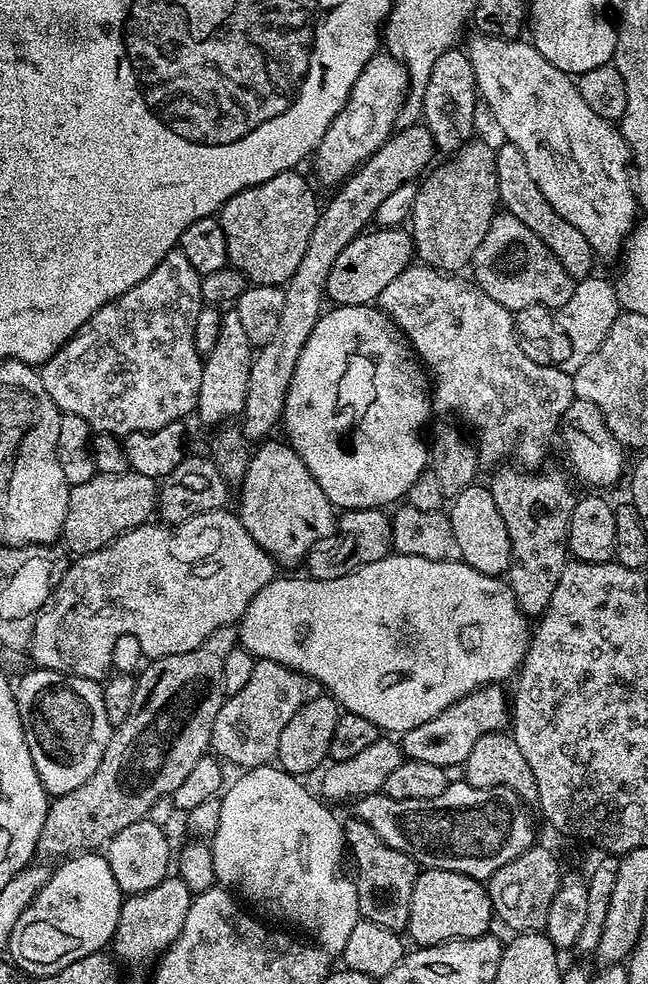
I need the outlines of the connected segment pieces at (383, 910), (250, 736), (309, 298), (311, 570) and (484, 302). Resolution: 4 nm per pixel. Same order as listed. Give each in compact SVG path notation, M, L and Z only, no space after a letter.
M355 818L343 821L344 842L350 853L350 860L356 863L354 883L358 894L361 917L370 922L386 926L386 930L403 933L410 918L410 898L414 898L414 882L418 875L418 865L411 856L386 846L366 822Z
M257 660L246 686L231 693L225 699L222 710L218 710L218 718L214 718L211 751L221 761L237 764L240 770L261 768L275 761L278 738L282 738L286 722L290 722L290 718L294 718L294 713L302 710L306 702L321 694L320 684L306 674L290 670L273 660Z
M423 123L401 127L333 191L337 192L333 194L332 201L323 205L314 226L314 234L310 234L310 246L306 246L306 254L302 254L298 270L294 270L288 283L283 285L286 302L282 306L274 338L259 345L252 357L250 386L246 386L246 402L242 413L245 440L263 442L275 433L272 432L275 428L277 431L281 423L290 378L294 374L294 366L298 366L298 354L302 354L302 346L306 346L306 338L310 338L326 304L326 285L330 266L334 266L334 258L338 258L338 254L346 250L350 241L373 223L378 206L391 192L398 190L398 186L417 181L429 171L433 163L432 155L437 155L437 152L434 138Z
M349 508L339 513L336 530L331 536L314 542L306 557L307 575L313 580L342 578L355 568L378 562L393 551L392 522L384 508Z
M419 262L413 263L402 270L386 290L382 290L378 306L404 331L413 352L430 373L434 385L430 392L431 407L435 411L437 408L440 412L453 412L472 427L471 435L478 445L481 465L499 465L507 461L504 460L507 456L513 456L516 459L513 461L524 466L543 465L552 439L557 439L560 420L566 410L570 410L574 399L572 377L555 363L544 364L530 358L520 345L522 336L516 333L514 313L502 306L502 302L494 302L494 298L471 279L463 280L462 277Z

